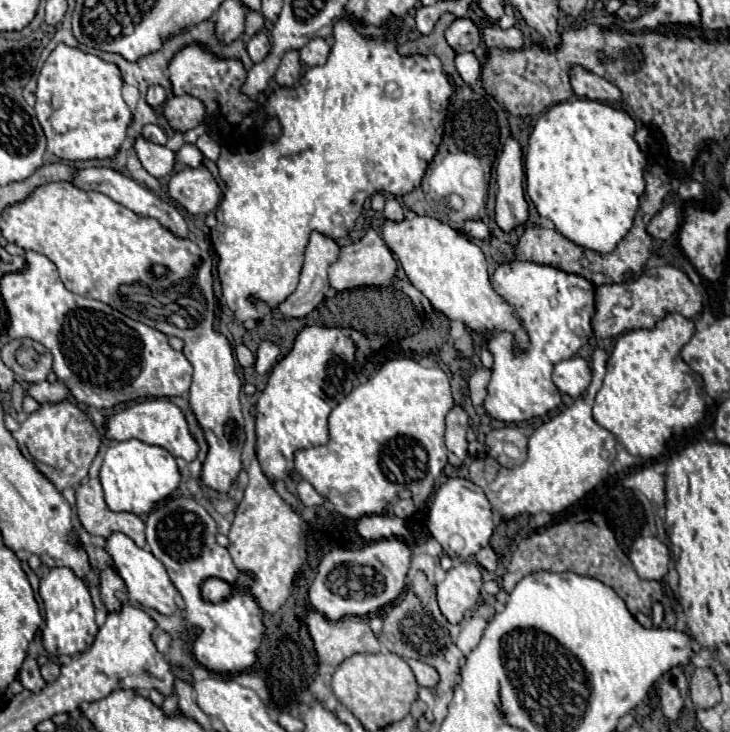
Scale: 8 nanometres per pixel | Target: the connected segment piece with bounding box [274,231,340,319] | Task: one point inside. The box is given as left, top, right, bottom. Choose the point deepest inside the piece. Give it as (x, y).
(321, 251)

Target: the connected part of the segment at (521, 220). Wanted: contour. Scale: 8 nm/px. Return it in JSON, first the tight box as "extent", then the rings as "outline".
{"extent":[496,137,528,233],"outline":[[[514,137],[503,146],[498,167],[496,167],[496,223],[508,233],[528,221],[528,201],[524,197],[524,161],[522,149]]]}

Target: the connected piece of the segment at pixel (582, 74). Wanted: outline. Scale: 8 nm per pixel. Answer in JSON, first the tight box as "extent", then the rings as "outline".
{"extent":[570,65,620,105],"outline":[[[574,65],[570,69],[570,83],[578,97],[588,97],[604,103],[614,103],[614,105],[620,103],[620,89],[616,85],[612,85],[610,81],[598,77],[596,73],[580,65]]]}

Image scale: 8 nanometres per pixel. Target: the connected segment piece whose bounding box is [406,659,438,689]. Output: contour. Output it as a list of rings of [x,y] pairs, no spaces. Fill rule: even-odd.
[[[406,659],[406,663],[410,665],[412,673],[416,675],[416,681],[418,681],[422,687],[430,687],[430,689],[436,687],[436,683],[438,683],[438,673],[436,673],[434,667],[430,667],[430,665],[426,665],[426,663],[418,661],[418,659]]]

